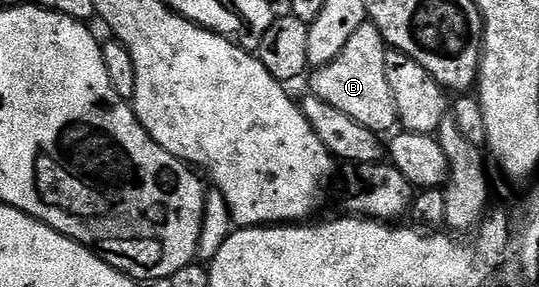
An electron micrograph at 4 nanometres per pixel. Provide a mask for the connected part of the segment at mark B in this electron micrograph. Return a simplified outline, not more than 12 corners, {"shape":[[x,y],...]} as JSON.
{"shape":[[359,26],[312,95],[378,134],[399,121],[385,39]]}

